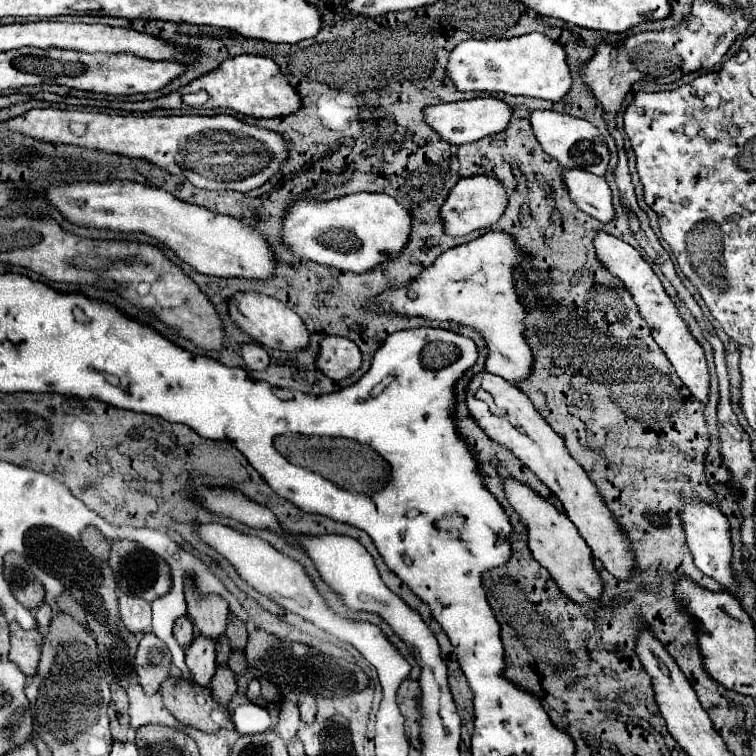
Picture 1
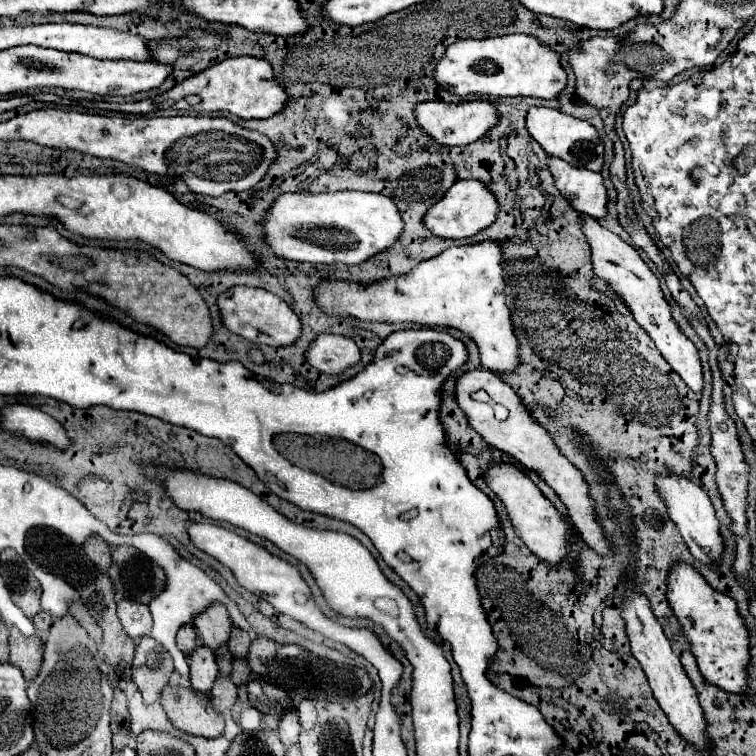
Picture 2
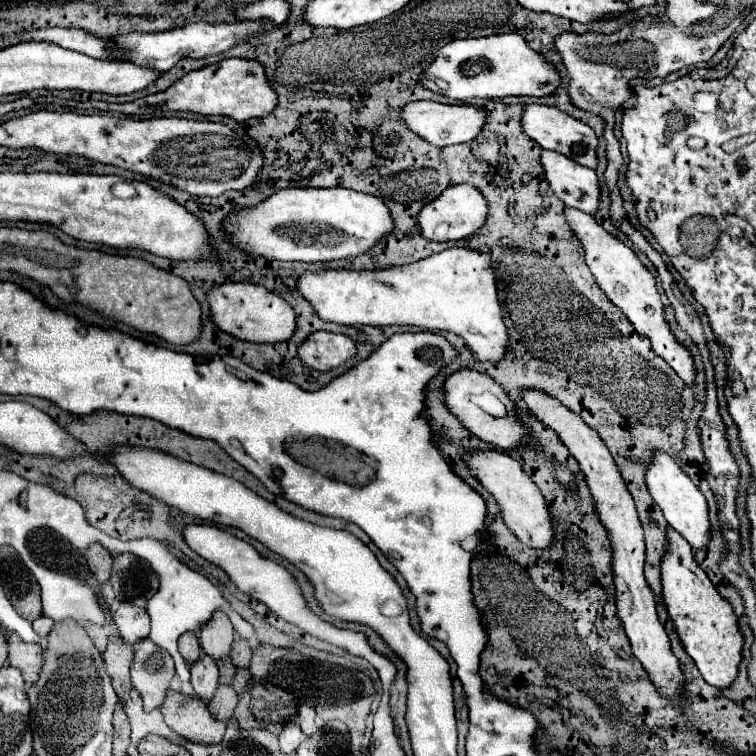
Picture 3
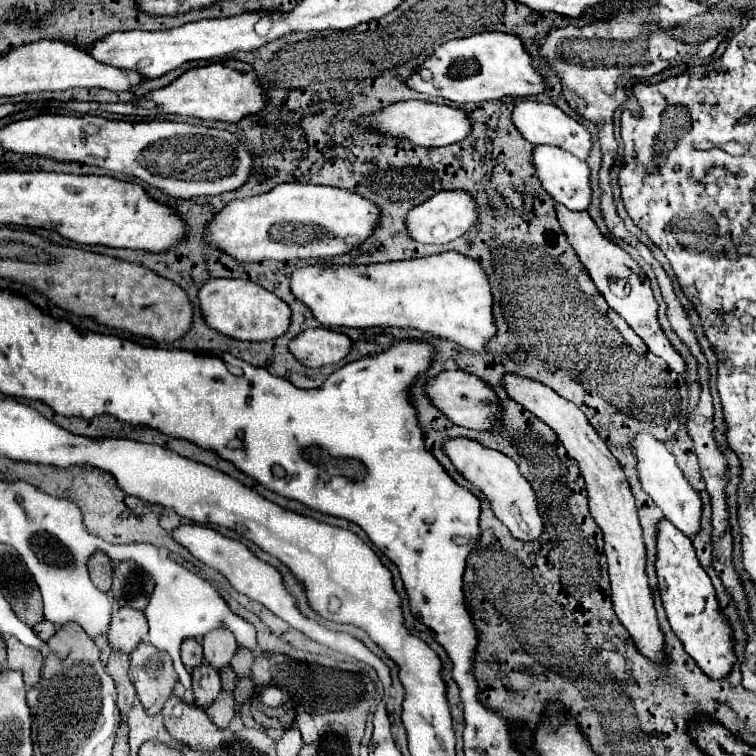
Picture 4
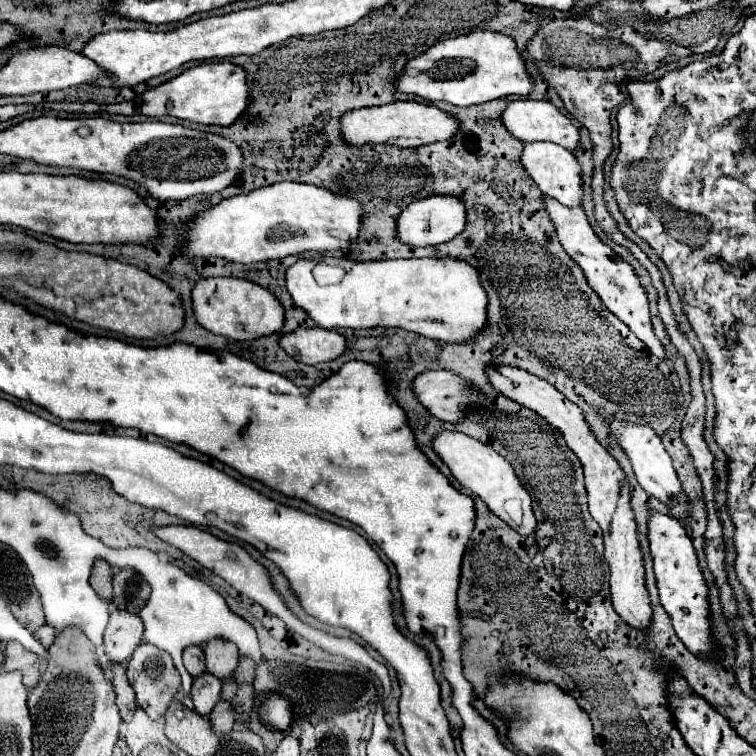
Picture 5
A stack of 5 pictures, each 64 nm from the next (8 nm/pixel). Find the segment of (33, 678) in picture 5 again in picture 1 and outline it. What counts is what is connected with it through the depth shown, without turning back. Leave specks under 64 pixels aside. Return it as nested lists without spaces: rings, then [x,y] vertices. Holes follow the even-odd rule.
[[[18,622],[10,624],[10,660],[18,664],[18,668],[26,676],[34,676],[40,660],[40,646],[42,646],[42,634],[32,628],[24,630]]]

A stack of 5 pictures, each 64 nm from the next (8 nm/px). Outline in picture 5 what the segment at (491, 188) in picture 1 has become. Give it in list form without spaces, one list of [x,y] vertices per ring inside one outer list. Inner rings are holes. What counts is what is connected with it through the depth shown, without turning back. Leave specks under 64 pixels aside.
[[[434,194],[430,198],[412,202],[398,220],[398,236],[408,246],[436,246],[458,236],[466,226],[466,206],[464,200],[452,194]]]

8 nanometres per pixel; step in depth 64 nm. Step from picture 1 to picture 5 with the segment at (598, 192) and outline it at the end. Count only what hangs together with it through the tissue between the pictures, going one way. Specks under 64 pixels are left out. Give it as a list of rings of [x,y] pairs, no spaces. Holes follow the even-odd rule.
[[[528,142],[528,144],[524,144],[520,162],[524,164],[524,168],[528,170],[528,174],[532,176],[532,180],[536,182],[536,186],[542,190],[544,196],[558,200],[560,204],[564,204],[568,208],[582,204],[582,198],[584,198],[582,168],[572,152],[568,152],[566,148],[560,148],[552,142]]]

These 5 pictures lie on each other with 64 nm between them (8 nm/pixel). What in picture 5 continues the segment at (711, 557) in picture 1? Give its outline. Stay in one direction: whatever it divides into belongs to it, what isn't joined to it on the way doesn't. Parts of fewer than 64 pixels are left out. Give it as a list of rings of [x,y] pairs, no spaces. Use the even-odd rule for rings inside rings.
[[[606,416],[610,422],[612,432],[618,438],[618,444],[624,448],[624,452],[628,454],[636,480],[640,482],[640,486],[644,488],[644,492],[648,496],[658,498],[662,504],[666,504],[670,508],[670,516],[676,518],[680,524],[684,524],[690,518],[690,498],[682,488],[682,482],[678,480],[678,474],[672,466],[672,458],[666,452],[660,436],[656,432],[652,432],[652,428],[648,426],[638,426],[638,424],[624,424],[618,420],[612,420],[610,416]]]

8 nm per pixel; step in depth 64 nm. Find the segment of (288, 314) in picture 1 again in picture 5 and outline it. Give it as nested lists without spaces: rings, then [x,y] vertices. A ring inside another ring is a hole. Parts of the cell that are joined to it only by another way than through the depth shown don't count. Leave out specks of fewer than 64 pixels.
[[[202,278],[192,290],[192,302],[196,318],[206,330],[230,340],[256,340],[276,334],[284,326],[284,306],[278,298],[244,278]]]

